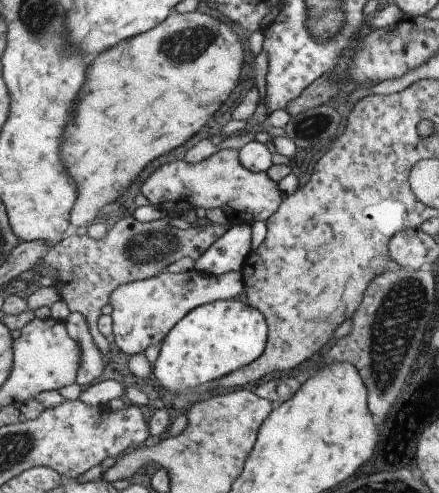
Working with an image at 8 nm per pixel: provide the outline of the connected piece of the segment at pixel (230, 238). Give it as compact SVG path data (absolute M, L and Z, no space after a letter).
M249 223L235 225L227 229L225 235L213 247L209 247L205 255L199 257L199 261L195 261L195 269L211 277L241 273L247 265L247 257L253 253L251 247Z

